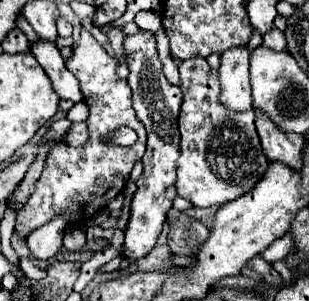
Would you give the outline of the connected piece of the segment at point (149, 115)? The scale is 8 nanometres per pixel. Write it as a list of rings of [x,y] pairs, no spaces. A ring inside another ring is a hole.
[[[141,31],[139,35],[127,35],[125,53],[127,53],[127,65],[129,65],[127,83],[133,91],[133,109],[149,135],[147,151],[143,155],[145,169],[143,169],[143,175],[137,179],[137,193],[133,195],[133,203],[131,203],[131,219],[125,231],[125,257],[133,263],[139,257],[145,257],[153,249],[163,229],[163,223],[167,221],[167,211],[171,209],[173,199],[177,197],[177,191],[175,191],[177,157],[179,157],[177,117],[181,107],[181,89],[171,85],[165,79],[161,61],[155,51],[153,33]]]

